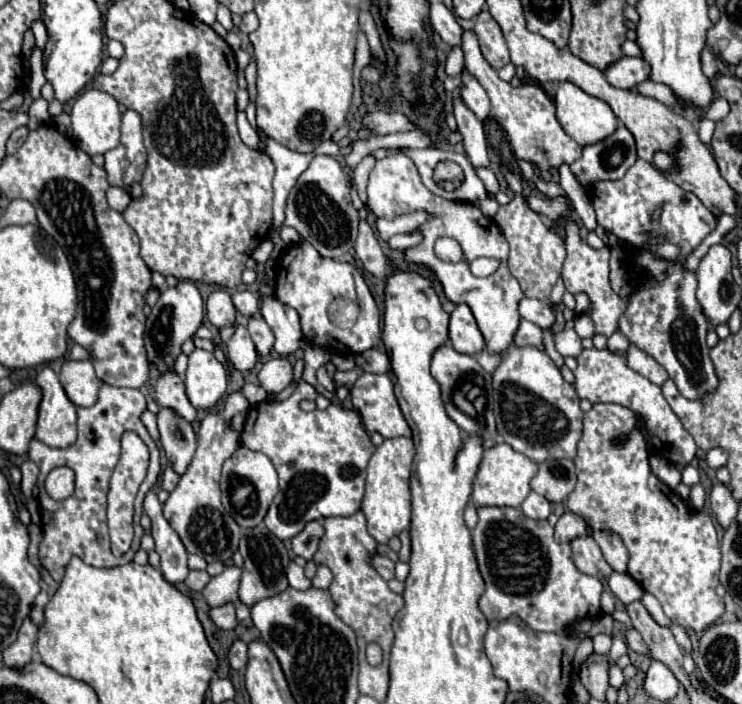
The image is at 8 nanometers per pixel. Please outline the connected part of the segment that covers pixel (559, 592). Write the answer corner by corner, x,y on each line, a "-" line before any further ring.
485,506
485,508
479,508
479,522
473,530
473,548
475,548
475,556
477,556
477,562
479,562
479,570
481,570
481,576
485,580
485,586
487,590
483,592
483,596
479,598
479,608
481,612
485,614
487,620
507,620
509,616
519,616
531,630
535,632
559,632
559,634
565,634
569,626
573,626
575,622
583,620
583,618
595,618
599,616
601,612
601,592
603,592
603,584
593,578
593,576
587,576
583,572
579,572
571,560
571,546
569,542
555,542
553,538
553,528
547,520
531,520
527,516
523,516
517,508
491,508
491,506

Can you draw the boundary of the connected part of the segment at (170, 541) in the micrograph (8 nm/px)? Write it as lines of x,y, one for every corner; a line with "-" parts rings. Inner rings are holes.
147,492
143,502
145,514
151,518
151,536
155,540
155,552
161,556
161,572
167,582
183,582
189,574
187,550
179,534
169,526
161,512
161,502
155,492

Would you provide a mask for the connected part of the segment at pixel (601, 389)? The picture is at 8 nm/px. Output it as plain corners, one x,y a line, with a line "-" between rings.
585,348
577,356
577,368
573,374
575,374
573,388
575,388
579,398
587,398
591,404
595,404
595,402
617,402
621,406
631,408
641,418
645,418
645,428
649,432
649,440
651,440
653,448
663,458
667,458
671,464
683,468
695,458
697,446
693,446
691,434
683,428
681,420
677,418
677,414
667,404
667,400
661,392
661,386
653,384
651,380
647,380
639,372
631,370
627,366
627,354
617,354
617,352
611,352
609,348
603,348
603,350

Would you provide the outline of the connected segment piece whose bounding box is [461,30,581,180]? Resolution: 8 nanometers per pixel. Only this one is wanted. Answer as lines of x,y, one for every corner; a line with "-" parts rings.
467,30
463,32
461,48
465,52
467,72
471,76
475,76
479,80
479,84
485,88
485,92
491,100
491,110
501,120
503,128
507,130
509,140
511,140
511,148
513,148
517,158
523,158
527,162
537,164
543,172
543,180
551,180
551,174
547,172
549,166
561,166
563,162
571,164
579,158
581,146
563,132
563,128
559,126
559,122
555,118
555,106
553,106
551,98
543,92
541,86
537,86
537,84
511,86
509,82
503,82
497,76
497,70
493,70
489,66
489,62
481,56
475,32
467,32

